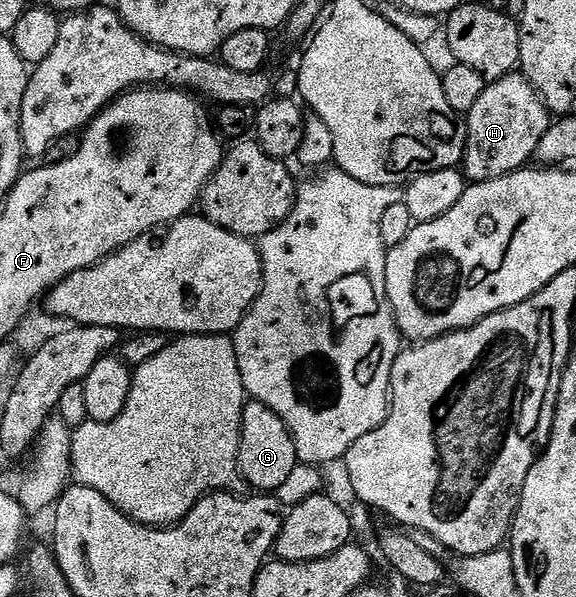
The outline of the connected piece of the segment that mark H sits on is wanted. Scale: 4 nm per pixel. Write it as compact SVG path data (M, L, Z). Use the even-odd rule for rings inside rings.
M510 74L486 83L483 94L479 94L479 102L471 106L463 124L466 181L494 180L526 167L536 157L539 142L543 134L547 134L550 123L549 109L524 76Z

